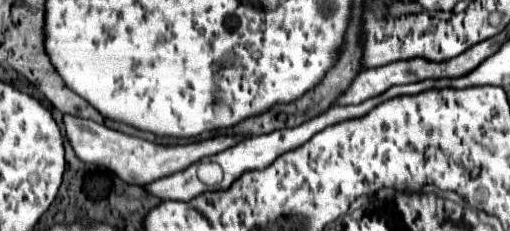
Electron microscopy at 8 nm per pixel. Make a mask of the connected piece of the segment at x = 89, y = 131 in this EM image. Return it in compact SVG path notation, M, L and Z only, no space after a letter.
M64 114L62 122L64 122L64 130L66 130L66 136L68 136L68 142L74 150L74 154L84 164L94 164L94 166L106 168L106 170L114 172L120 180L124 180L126 184L136 184L136 186L142 186L142 184L158 180L162 176L170 176L174 172L186 170L190 164L194 164L206 156L214 156L214 154L218 154L218 152L222 152L222 150L226 150L242 140L242 138L232 138L232 136L216 136L212 140L194 142L194 144L160 146L160 144L148 142L142 138L126 136L122 132L116 132L116 130L110 130L102 124L96 124L94 120L78 118L72 114Z

